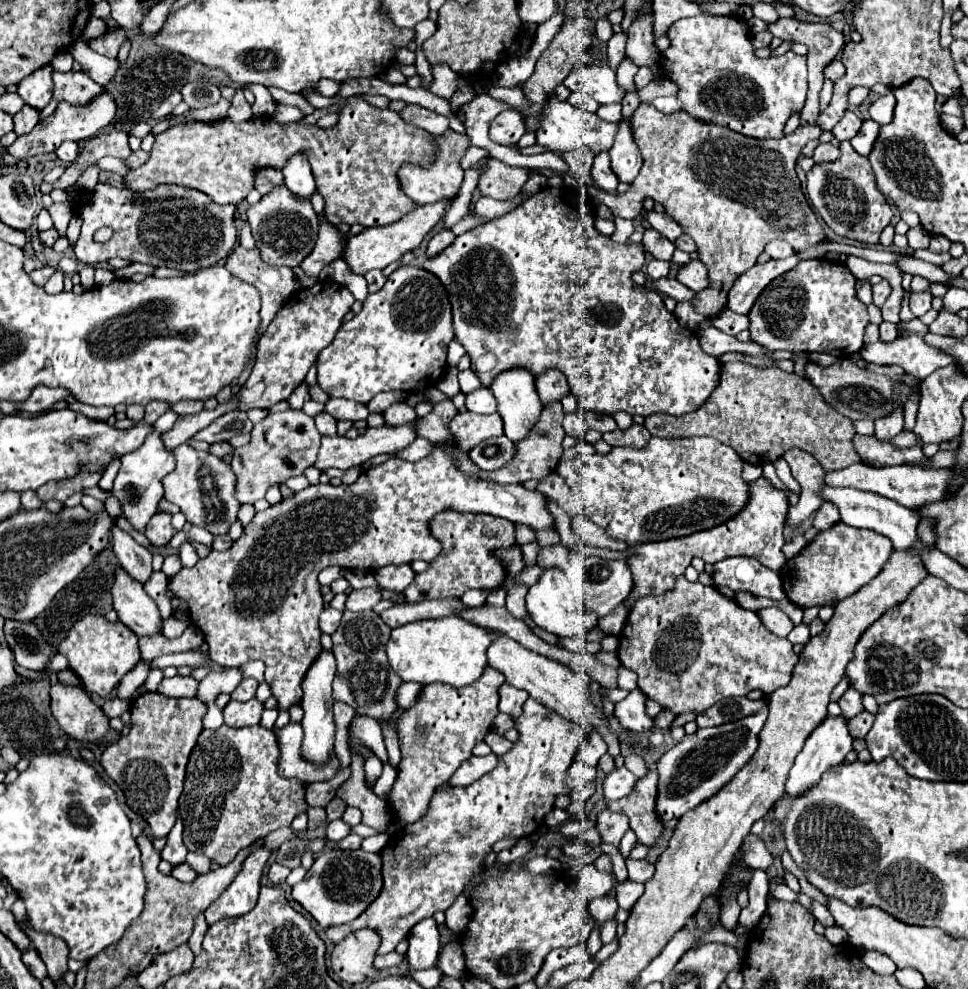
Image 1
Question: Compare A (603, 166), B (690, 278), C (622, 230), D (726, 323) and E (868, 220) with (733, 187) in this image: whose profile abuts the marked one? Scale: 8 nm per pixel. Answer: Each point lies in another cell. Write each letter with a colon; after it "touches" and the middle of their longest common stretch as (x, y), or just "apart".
A: touches (606, 190)
B: touches (707, 275)
C: touches (624, 218)
D: touches (718, 314)
E: touches (811, 205)

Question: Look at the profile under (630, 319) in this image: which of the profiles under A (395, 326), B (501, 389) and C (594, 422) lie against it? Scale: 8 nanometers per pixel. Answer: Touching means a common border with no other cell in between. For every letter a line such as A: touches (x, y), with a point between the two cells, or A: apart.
A: touches (447, 296)
B: touches (511, 367)
C: touches (598, 412)

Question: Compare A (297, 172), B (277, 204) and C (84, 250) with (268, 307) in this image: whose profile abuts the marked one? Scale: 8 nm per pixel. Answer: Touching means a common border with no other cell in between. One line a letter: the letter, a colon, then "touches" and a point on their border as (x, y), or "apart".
A: apart
B: touches (269, 263)
C: touches (231, 251)

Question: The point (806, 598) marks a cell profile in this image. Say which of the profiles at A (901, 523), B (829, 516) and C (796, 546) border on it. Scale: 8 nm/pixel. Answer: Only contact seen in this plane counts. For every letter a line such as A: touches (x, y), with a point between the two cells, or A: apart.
A: touches (870, 529)
B: touches (831, 525)
C: touches (799, 553)

